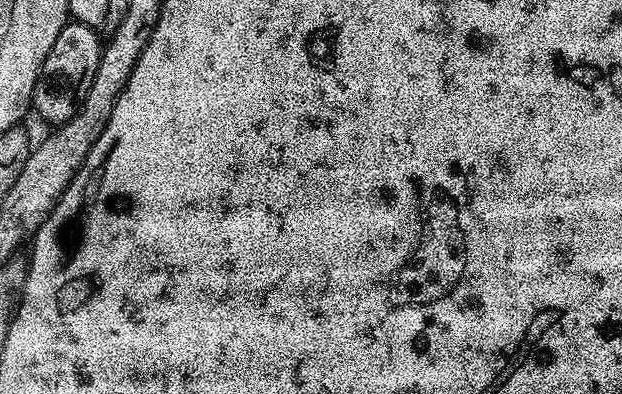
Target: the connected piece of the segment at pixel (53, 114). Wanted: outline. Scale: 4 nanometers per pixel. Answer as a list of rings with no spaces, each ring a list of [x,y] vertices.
[[[68,22],[61,30],[61,34],[57,34],[57,42],[53,42],[53,50],[49,50],[41,66],[39,80],[35,83],[35,93],[31,96],[34,111],[39,111],[40,118],[48,120],[51,126],[66,124],[69,118],[76,116],[85,94],[89,94],[89,86],[93,86],[93,74],[97,74],[97,62],[101,51],[101,36],[99,40],[99,35],[96,29],[74,22]]]

